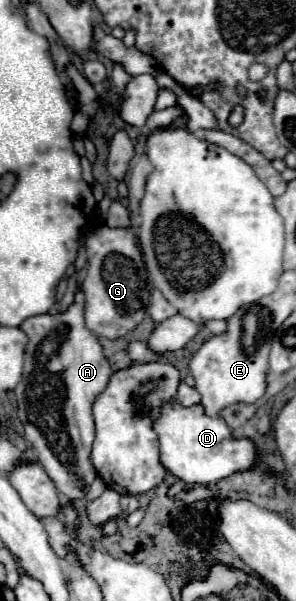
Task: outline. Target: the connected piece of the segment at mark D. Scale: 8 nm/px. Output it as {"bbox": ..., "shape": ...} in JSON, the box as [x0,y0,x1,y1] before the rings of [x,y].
{"bbox":[156,402,258,484],"shape":[[[170,402],[160,412],[160,418],[156,420],[156,434],[160,438],[160,462],[178,478],[182,478],[188,484],[212,484],[226,476],[232,476],[234,472],[246,472],[252,470],[258,462],[258,448],[250,438],[234,438],[232,430],[220,416],[208,416],[202,408],[202,404],[196,406],[182,406],[178,402]]]}

